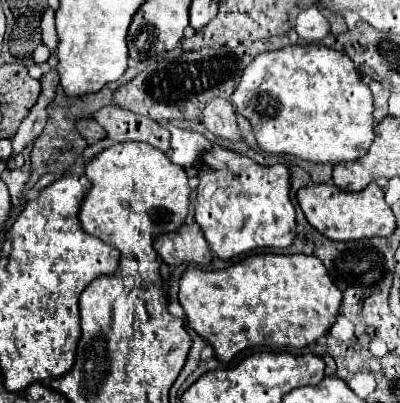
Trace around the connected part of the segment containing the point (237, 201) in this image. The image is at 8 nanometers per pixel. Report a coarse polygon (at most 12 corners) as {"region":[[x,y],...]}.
{"region":[[202,156],[196,222],[228,260],[296,236],[290,172]]}

